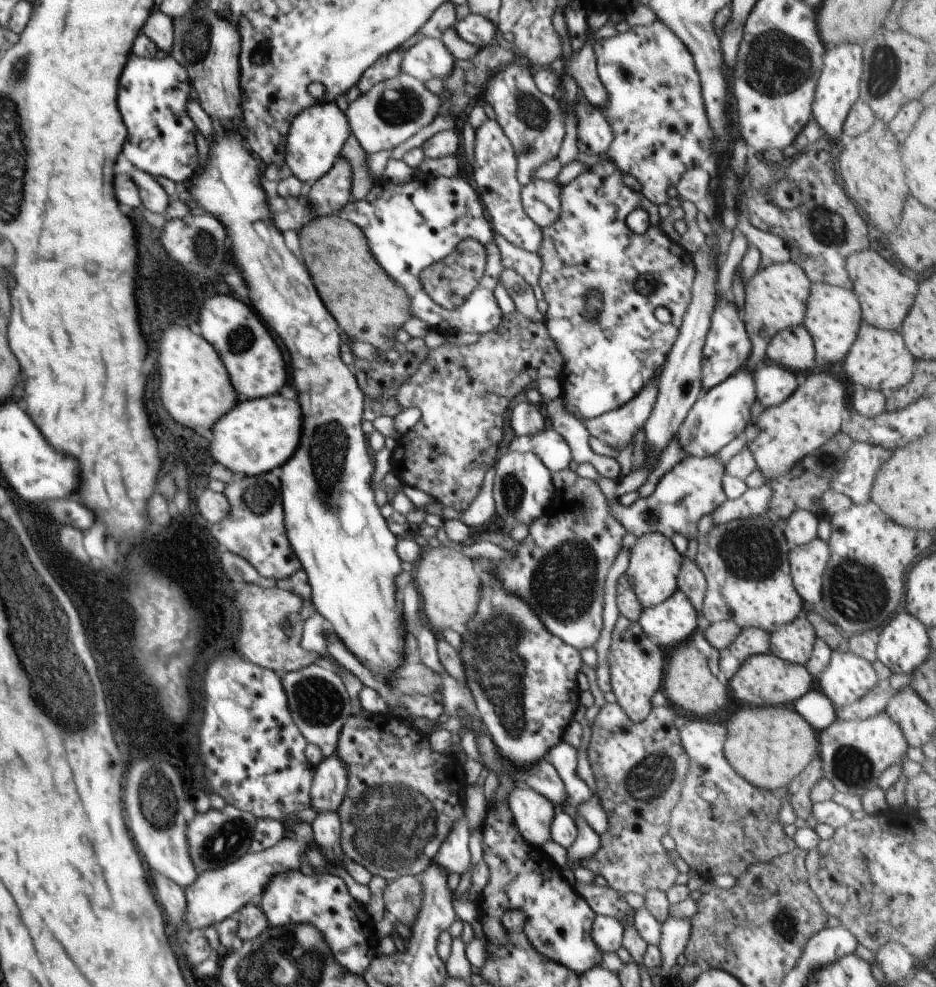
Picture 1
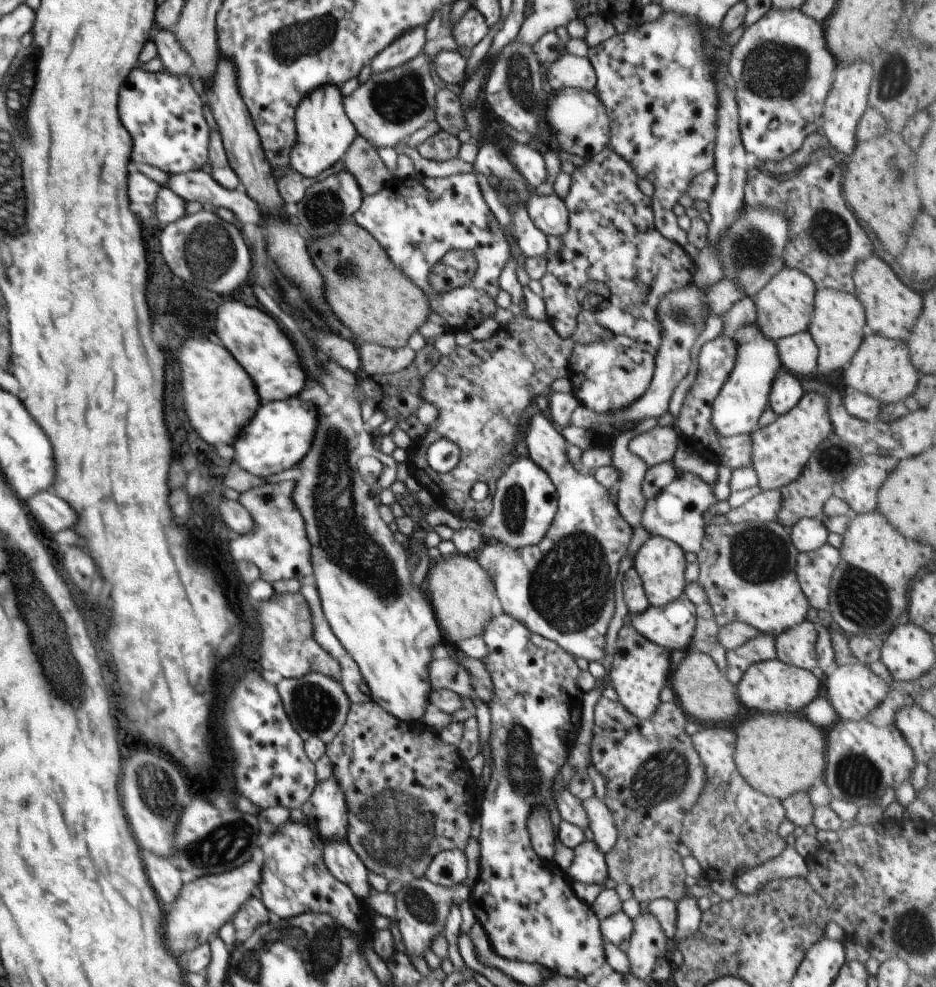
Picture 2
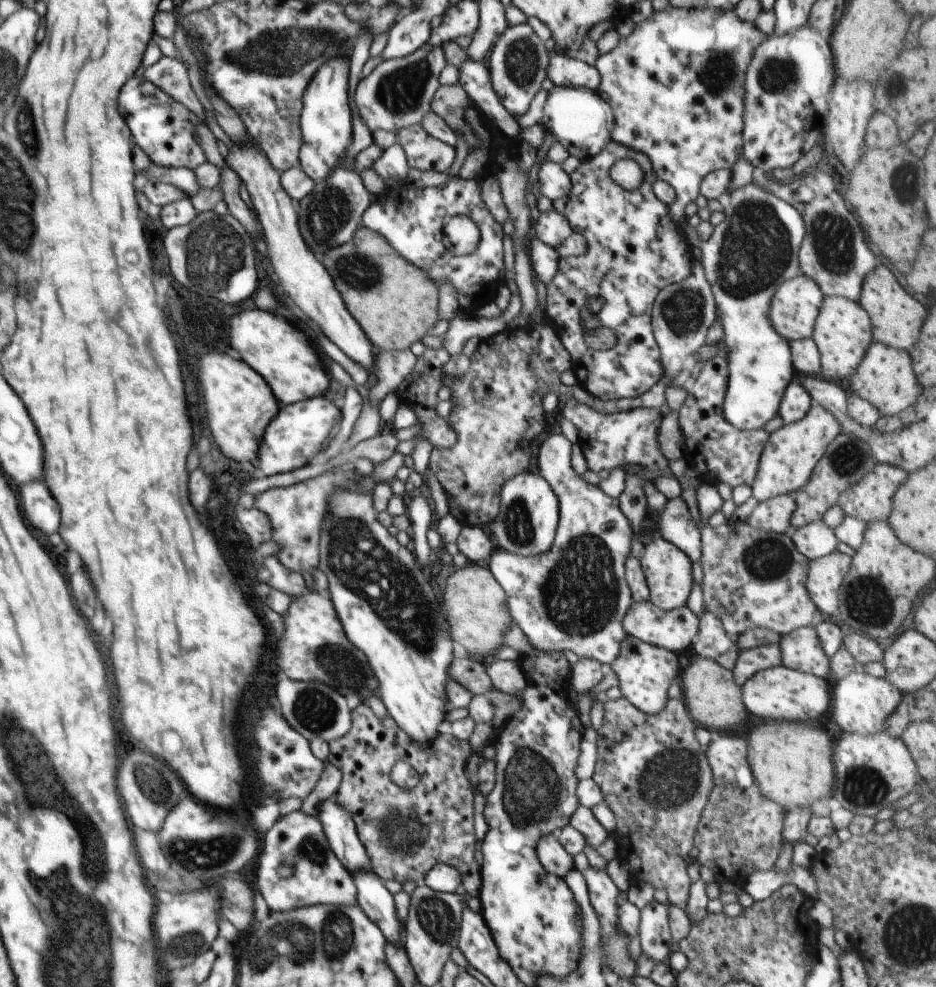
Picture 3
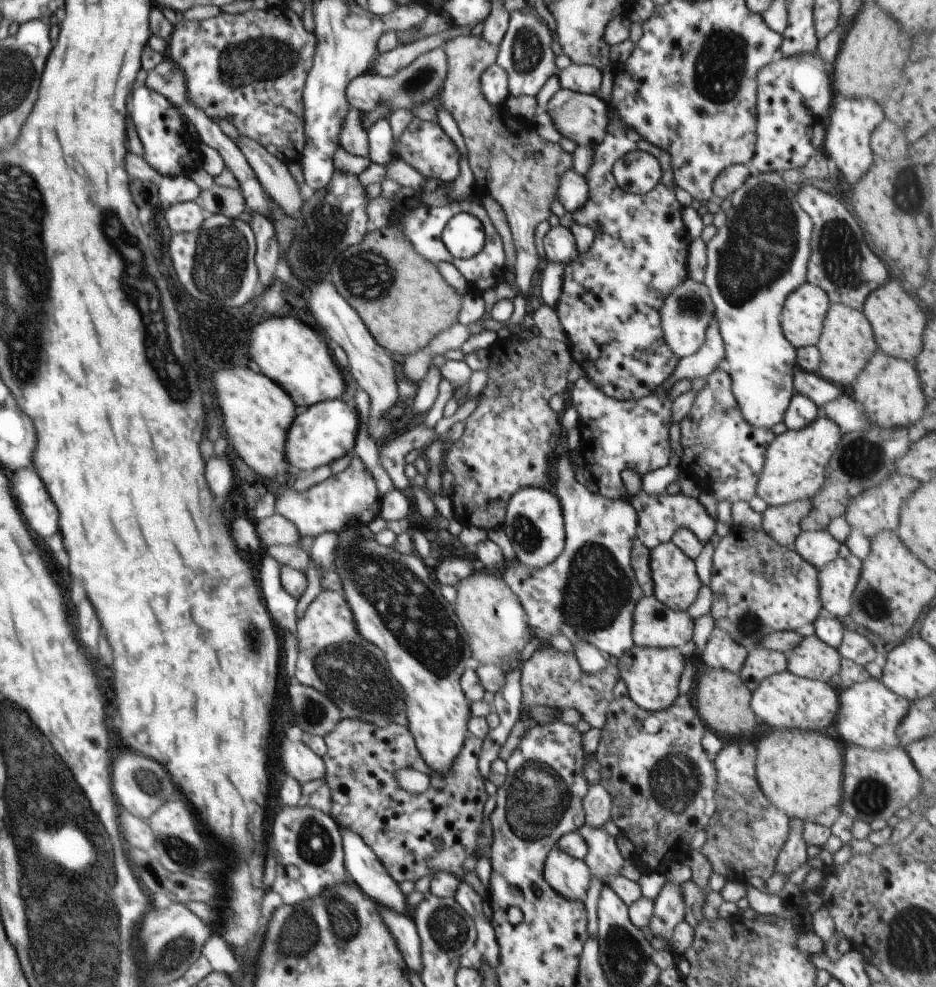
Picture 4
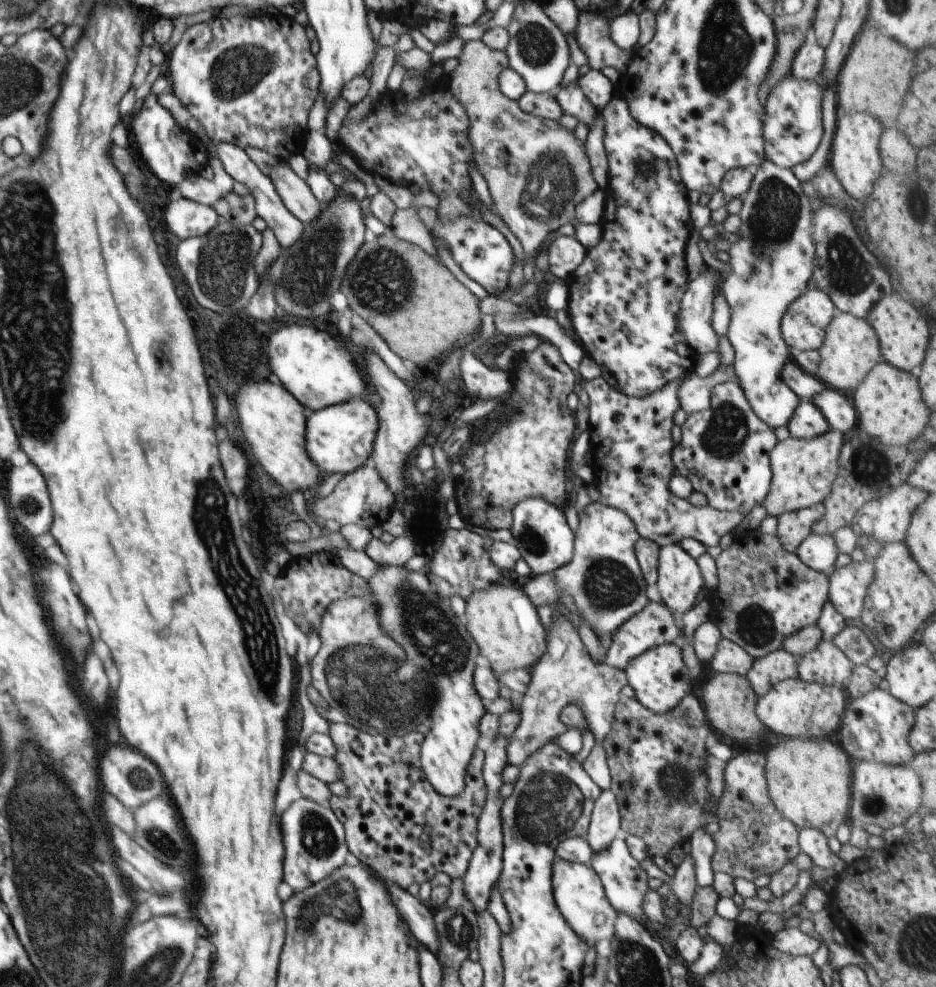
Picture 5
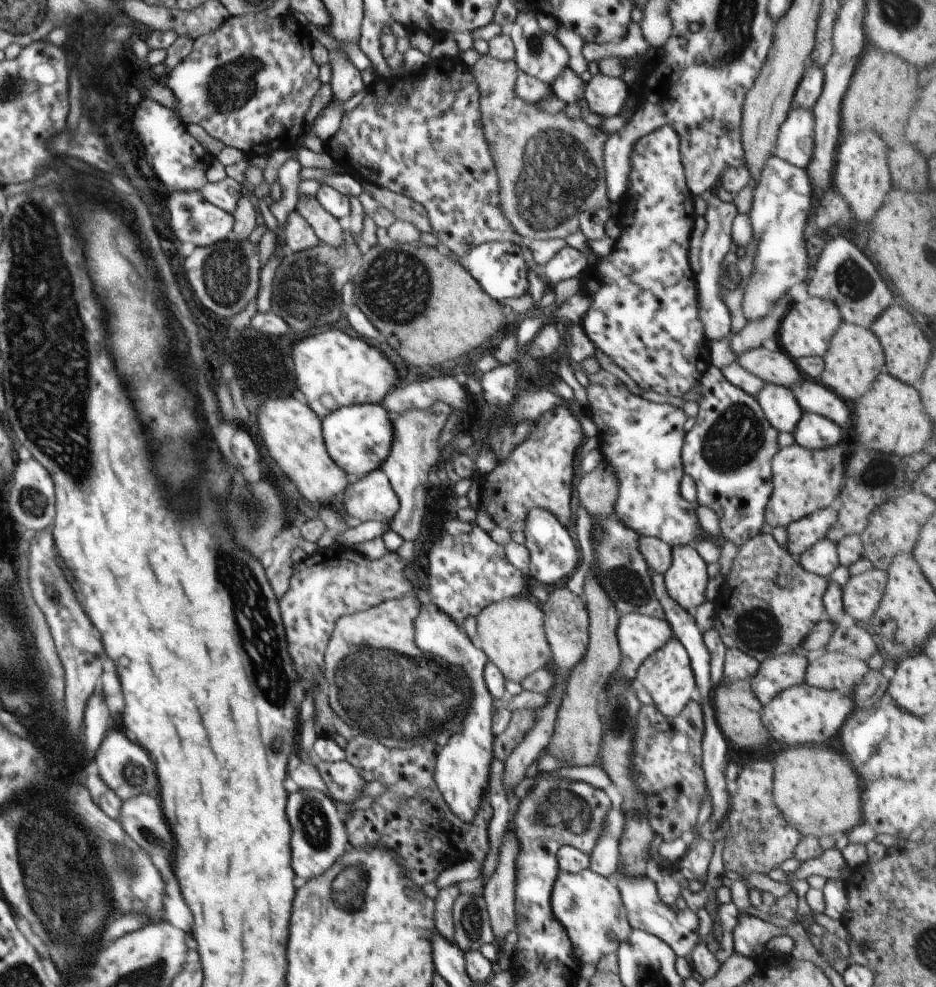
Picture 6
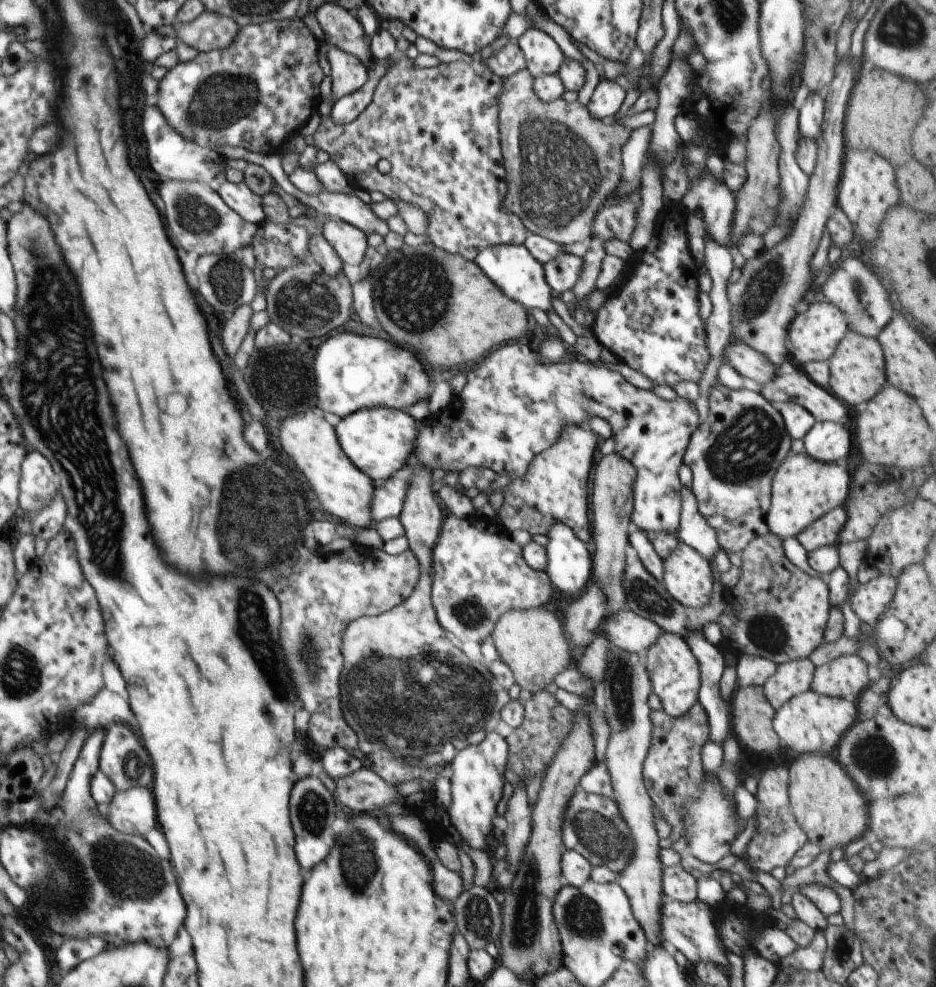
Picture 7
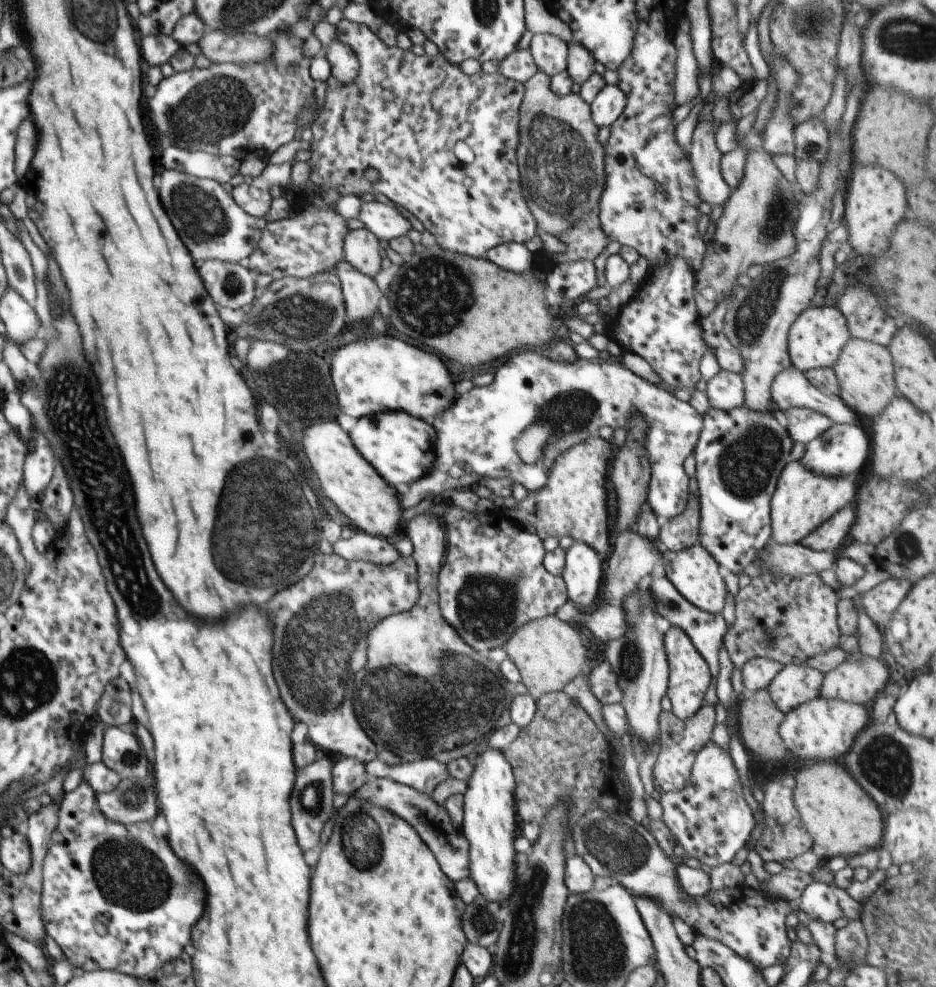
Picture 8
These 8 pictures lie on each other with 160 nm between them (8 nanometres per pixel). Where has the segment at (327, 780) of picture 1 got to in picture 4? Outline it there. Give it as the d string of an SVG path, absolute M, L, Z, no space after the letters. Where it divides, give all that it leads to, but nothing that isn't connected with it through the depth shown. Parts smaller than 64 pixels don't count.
M340 826L340 830L341 839L343 840L345 867L350 876L350 881L356 883L365 892L365 895L374 899L378 905L413 920L415 908L411 909L407 895L401 891L399 883L390 876L390 873L380 862L378 856L374 854L374 851L355 832L342 826Z

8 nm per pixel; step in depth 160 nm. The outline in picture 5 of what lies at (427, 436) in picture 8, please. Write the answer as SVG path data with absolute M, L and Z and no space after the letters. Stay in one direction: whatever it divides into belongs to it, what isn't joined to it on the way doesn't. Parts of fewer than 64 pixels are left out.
M364 399L330 405L315 413L309 412L306 425L307 454L325 478L336 472L344 475L353 473L370 463L378 427L377 410Z

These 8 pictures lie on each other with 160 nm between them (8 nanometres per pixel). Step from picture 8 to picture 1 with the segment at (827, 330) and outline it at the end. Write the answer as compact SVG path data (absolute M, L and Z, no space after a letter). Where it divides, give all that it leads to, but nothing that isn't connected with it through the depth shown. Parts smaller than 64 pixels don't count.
M791 260L763 269L759 268L758 272L755 272L755 275L745 284L745 306L742 309L742 319L752 345L746 369L754 372L767 361L767 346L775 334L785 328L803 324L810 289L811 282L805 270Z

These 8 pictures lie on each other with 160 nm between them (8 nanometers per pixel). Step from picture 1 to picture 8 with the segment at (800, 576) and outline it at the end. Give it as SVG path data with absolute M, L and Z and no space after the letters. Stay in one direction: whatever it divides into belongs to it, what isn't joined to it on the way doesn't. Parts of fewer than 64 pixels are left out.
M891 577L862 596L862 607L874 624L881 629L887 628L912 586L910 580L896 580Z

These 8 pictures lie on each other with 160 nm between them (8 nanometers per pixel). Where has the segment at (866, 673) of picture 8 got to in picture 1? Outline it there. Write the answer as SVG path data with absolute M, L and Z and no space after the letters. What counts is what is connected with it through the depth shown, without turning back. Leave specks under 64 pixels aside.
M800 614L784 628L771 633L770 652L782 660L805 666L810 660L816 639L813 624Z

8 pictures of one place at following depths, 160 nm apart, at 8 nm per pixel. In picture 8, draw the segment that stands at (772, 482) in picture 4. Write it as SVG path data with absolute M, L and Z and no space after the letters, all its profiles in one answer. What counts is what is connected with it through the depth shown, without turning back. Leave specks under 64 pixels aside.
M791 461L786 464L778 484L776 492L772 494L770 502L770 526L772 528L771 543L780 545L796 545L801 543L806 536L810 535L837 514L847 505L853 505L855 501L856 488L853 478L848 476L820 476L806 468L801 461Z

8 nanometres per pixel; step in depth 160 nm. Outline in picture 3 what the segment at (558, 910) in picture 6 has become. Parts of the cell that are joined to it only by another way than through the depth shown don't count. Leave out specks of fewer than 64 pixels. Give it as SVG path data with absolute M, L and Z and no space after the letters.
M544 835L537 844L537 856L546 872L564 879L573 870L573 856L558 842L556 835Z

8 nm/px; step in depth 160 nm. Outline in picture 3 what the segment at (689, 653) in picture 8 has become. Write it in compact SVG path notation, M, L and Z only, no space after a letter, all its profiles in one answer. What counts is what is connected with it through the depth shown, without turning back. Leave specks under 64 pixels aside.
M632 636L622 641L620 654L611 664L612 670L618 675L622 697L649 715L658 714L664 708L669 699L668 689L673 680L680 677L683 666L684 660L679 654Z

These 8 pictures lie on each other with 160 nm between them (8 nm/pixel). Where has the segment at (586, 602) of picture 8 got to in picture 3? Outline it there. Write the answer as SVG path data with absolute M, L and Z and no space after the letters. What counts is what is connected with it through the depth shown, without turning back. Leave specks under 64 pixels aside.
M526 471L507 480L501 488L498 516L485 526L496 538L496 548L533 557L548 552L559 525L559 500L544 477Z

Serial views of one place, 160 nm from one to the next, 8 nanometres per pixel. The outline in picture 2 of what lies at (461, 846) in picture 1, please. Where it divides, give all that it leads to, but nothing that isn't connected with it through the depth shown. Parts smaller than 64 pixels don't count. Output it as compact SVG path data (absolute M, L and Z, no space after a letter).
M460 849L438 853L432 859L425 872L425 877L434 884L453 887L466 880L468 869L466 855Z

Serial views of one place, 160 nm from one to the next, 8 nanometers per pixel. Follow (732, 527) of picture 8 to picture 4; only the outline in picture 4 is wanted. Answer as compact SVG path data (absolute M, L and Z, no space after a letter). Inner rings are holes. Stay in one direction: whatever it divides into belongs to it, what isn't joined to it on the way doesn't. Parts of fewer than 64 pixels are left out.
M724 367L716 368L707 376L706 386L697 392L690 412L681 420L681 447L684 474L702 480L706 490L720 501L730 504L752 500L757 495L757 482L763 471L768 445L775 439L772 429L752 426L739 410L730 375ZM694 462L694 472L692 472ZM710 466L710 468L708 468ZM696 472L704 474L696 474Z

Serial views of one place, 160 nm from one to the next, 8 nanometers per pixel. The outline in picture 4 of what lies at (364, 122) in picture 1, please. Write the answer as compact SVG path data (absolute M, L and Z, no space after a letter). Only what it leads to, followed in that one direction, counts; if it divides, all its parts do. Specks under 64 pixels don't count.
M443 47L431 50L420 55L414 62L406 68L399 69L393 77L383 77L382 75L366 72L357 76L348 83L346 98L349 106L363 112L374 110L380 102L390 102L392 111L399 108L410 110L414 115L413 106L424 101L433 100L441 90L441 86L447 75L447 56Z

